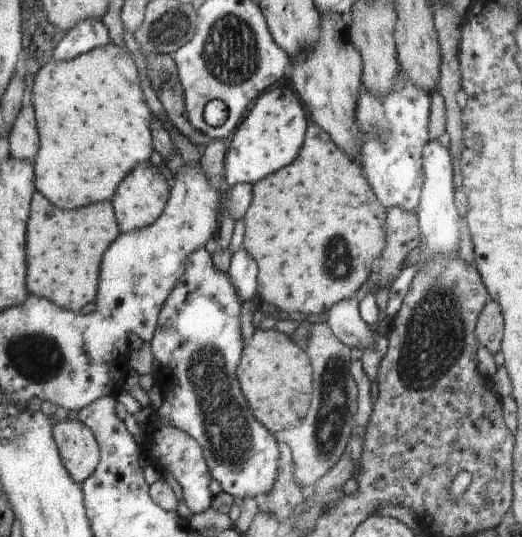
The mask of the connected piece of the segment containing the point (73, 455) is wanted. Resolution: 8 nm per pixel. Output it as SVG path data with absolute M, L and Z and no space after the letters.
M61 420L53 427L61 459L74 481L82 484L98 467L100 448L94 434L80 420Z

